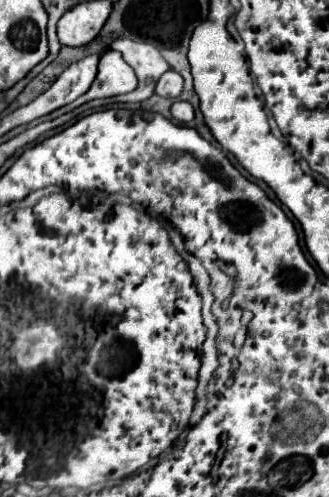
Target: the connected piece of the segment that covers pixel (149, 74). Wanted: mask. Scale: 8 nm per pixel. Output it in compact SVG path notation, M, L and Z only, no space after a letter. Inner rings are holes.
M119 38L111 44L113 50L119 50L123 60L135 70L139 86L133 92L119 96L119 102L141 102L155 92L155 84L163 72L169 70L169 64L163 60L161 52L149 42L135 42L129 38Z

